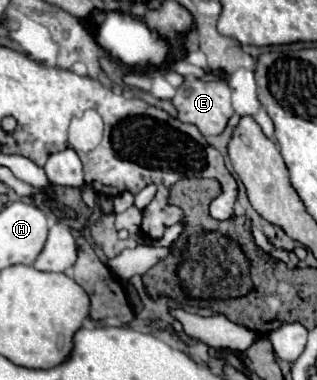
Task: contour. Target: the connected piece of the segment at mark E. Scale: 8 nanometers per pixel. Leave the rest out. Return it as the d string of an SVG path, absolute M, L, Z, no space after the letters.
M186 79L172 103L178 109L180 121L196 125L204 137L210 137L220 135L234 115L230 95L232 89L224 81L204 83L200 79Z

